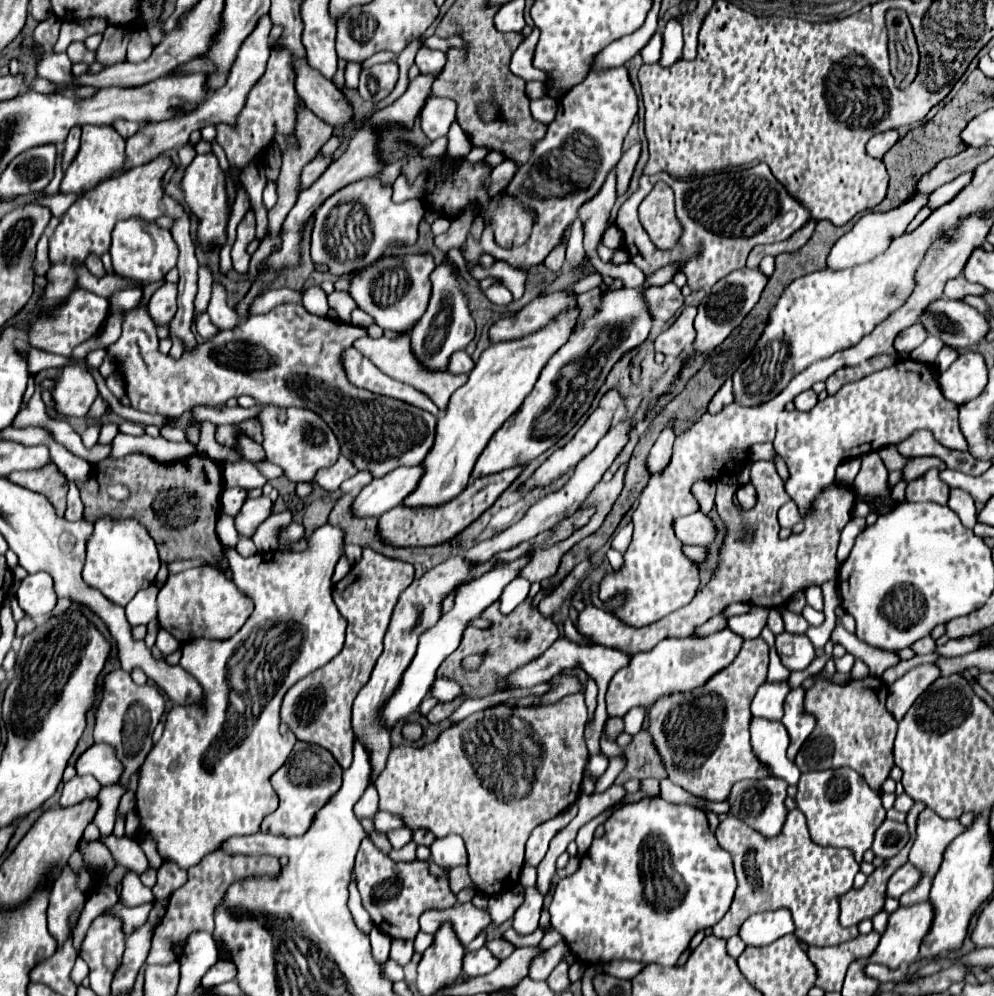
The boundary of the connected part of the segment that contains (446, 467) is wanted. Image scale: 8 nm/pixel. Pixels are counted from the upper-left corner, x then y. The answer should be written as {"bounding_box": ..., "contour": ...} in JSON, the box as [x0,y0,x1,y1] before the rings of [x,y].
{"bounding_box":[403,306,579,504],"contour":[[[579,306],[557,314],[553,322],[543,326],[543,330],[523,336],[523,340],[497,342],[481,352],[475,368],[469,374],[469,382],[461,386],[455,396],[451,396],[445,418],[443,414],[439,416],[435,448],[431,448],[427,460],[423,460],[423,468],[427,468],[427,472],[419,482],[419,488],[415,488],[415,492],[411,492],[403,504],[441,504],[443,500],[463,492],[463,488],[469,484],[477,456],[483,452],[497,428],[501,428],[501,424],[521,406],[553,352],[569,340],[577,316]]]}

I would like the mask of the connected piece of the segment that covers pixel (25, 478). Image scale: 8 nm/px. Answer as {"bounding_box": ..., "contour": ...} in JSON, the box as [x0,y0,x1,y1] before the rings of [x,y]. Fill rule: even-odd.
{"bounding_box":[7,464,67,516],"contour":[[[47,464],[41,470],[29,470],[29,472],[11,472],[7,476],[7,480],[11,480],[13,484],[19,484],[31,492],[39,492],[43,494],[55,508],[55,512],[59,512],[57,516],[65,514],[65,496],[67,496],[67,480],[63,474],[59,474],[59,470],[55,468],[55,464]]]}

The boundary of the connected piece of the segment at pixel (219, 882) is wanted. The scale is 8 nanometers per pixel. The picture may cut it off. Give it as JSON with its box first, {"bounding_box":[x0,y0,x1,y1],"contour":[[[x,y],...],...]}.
{"bounding_box":[147,850,281,964],"contour":[[[223,850],[213,852],[207,856],[207,860],[199,862],[195,868],[189,870],[189,880],[185,886],[175,890],[169,900],[169,908],[165,916],[161,918],[159,926],[155,928],[153,934],[153,944],[147,956],[147,964],[167,964],[175,960],[177,956],[171,952],[173,944],[185,944],[187,936],[195,930],[203,932],[213,932],[213,916],[211,912],[215,910],[215,904],[223,898],[223,892],[233,884],[235,880],[241,880],[243,876],[260,876],[269,874],[276,876],[281,870],[281,865],[277,857],[269,854],[255,854],[255,856],[243,856],[243,854],[227,854]]]}

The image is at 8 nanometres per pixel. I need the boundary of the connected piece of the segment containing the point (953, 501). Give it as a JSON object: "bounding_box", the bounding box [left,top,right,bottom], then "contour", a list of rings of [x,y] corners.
{"bounding_box":[949,488,975,528],"contour":[[[953,488],[951,490],[951,498],[949,498],[949,508],[959,516],[961,524],[965,528],[973,528],[975,526],[975,502],[971,498],[969,492],[961,490],[961,488]]]}

